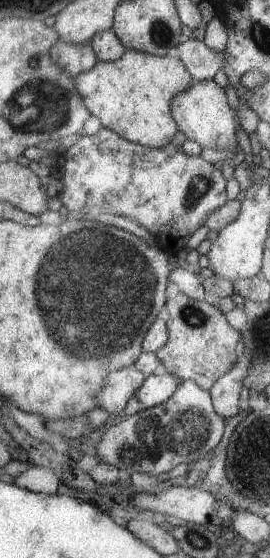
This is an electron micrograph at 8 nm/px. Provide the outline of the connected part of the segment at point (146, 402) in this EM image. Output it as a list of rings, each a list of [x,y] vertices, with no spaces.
[[[162,370],[146,377],[144,384],[129,397],[122,416],[131,416],[168,400],[180,383],[177,377]]]

